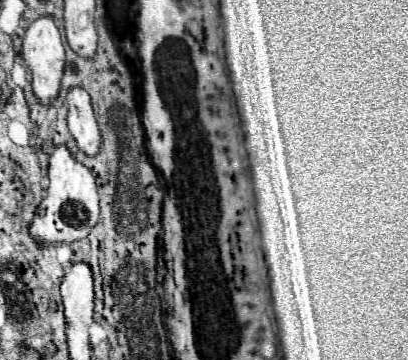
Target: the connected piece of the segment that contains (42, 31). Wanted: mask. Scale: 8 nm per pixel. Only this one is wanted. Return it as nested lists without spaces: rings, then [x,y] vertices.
[[[41,17],[31,23],[23,41],[23,59],[33,73],[33,93],[41,105],[51,105],[61,89],[61,77],[65,71],[65,49],[61,43],[61,35],[51,17]]]

